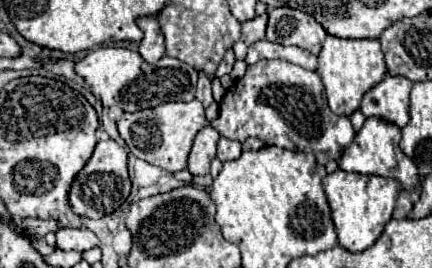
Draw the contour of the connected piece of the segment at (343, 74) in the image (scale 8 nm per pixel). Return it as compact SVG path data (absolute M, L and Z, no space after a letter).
M327 36L319 54L317 74L321 76L327 90L329 108L339 116L351 116L355 110L359 110L363 94L375 84L379 84L387 74L379 40L343 40Z

